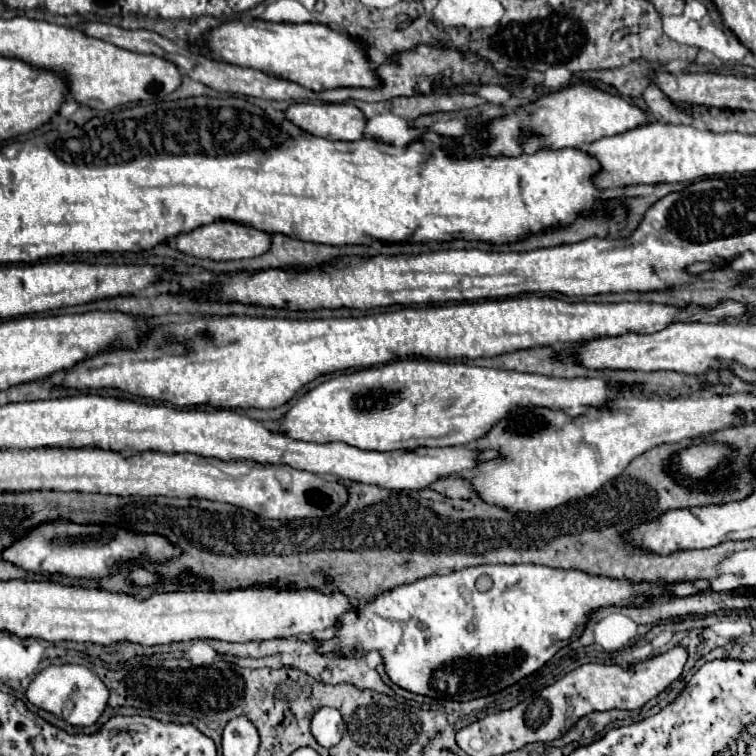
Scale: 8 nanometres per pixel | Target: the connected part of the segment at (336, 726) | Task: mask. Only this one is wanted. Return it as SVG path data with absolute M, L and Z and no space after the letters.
M321 708L315 712L313 722L311 722L311 732L315 736L315 740L325 746L331 748L341 740L341 714L335 708Z

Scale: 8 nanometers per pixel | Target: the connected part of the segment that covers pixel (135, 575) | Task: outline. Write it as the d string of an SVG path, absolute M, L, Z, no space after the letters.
M135 566L135 568L129 572L129 578L131 578L137 586L145 586L145 584L153 584L153 582L157 582L159 576L151 574L149 570L145 570L145 568L141 568L141 566Z

